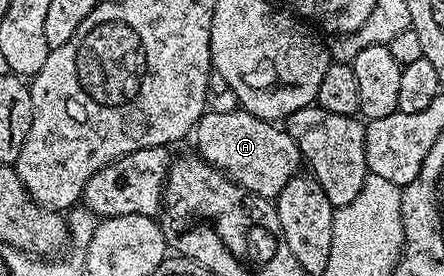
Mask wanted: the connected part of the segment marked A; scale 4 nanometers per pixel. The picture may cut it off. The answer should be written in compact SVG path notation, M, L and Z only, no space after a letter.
M208 109L195 125L193 139L198 157L223 171L231 181L268 200L278 199L279 193L301 170L299 149L282 125L266 122L253 116L248 110Z

